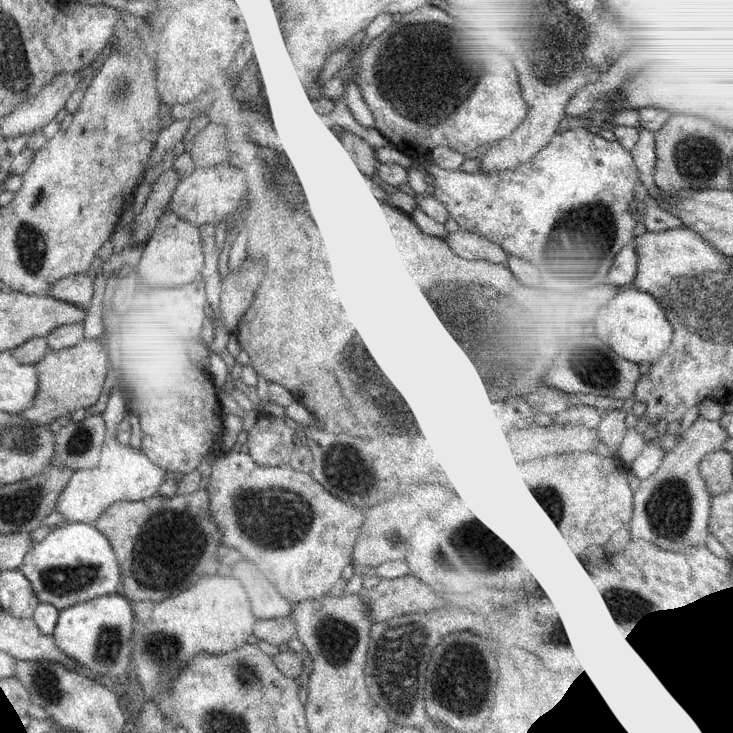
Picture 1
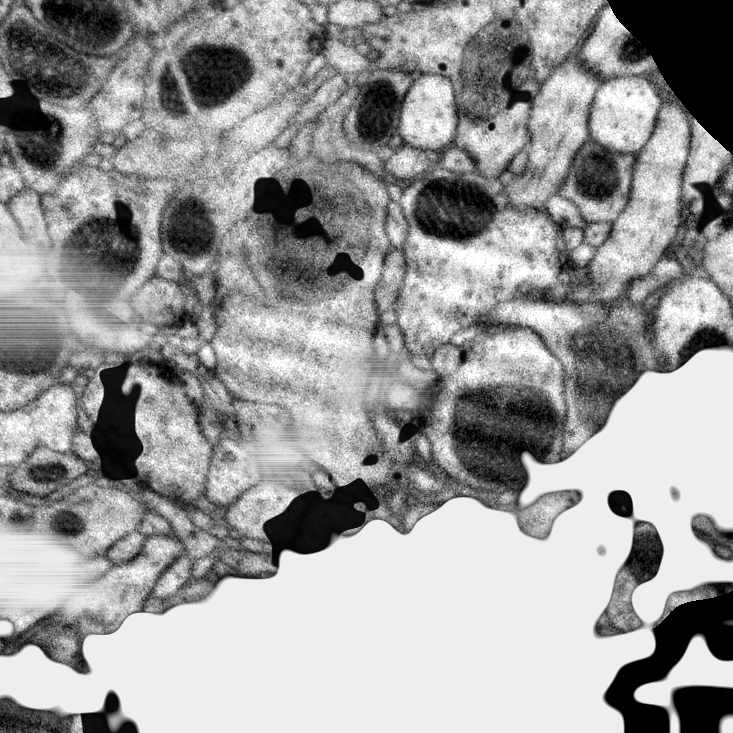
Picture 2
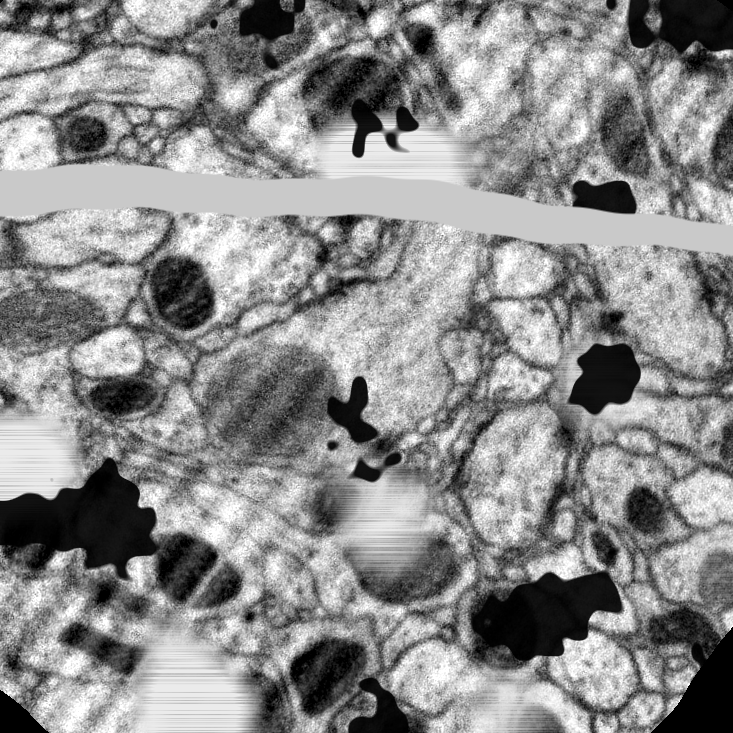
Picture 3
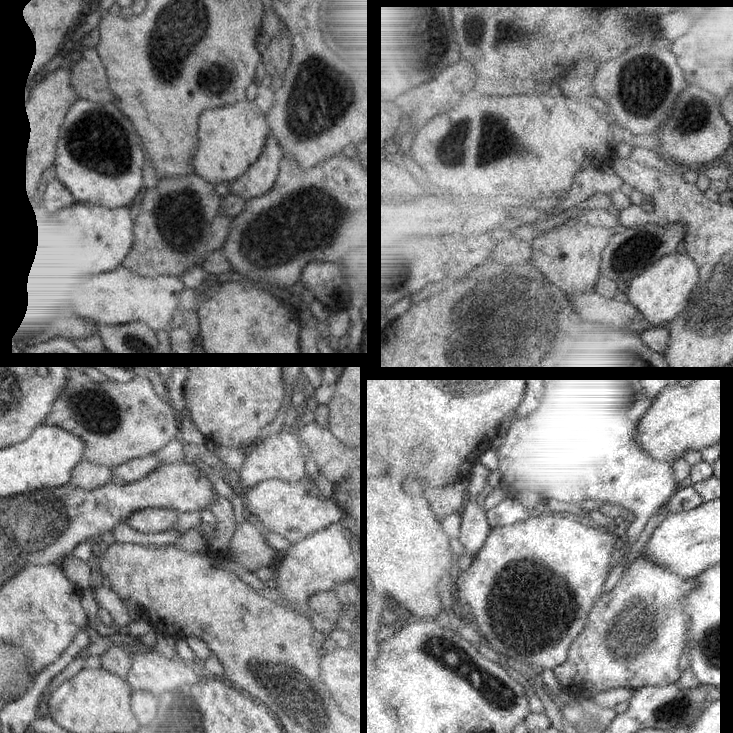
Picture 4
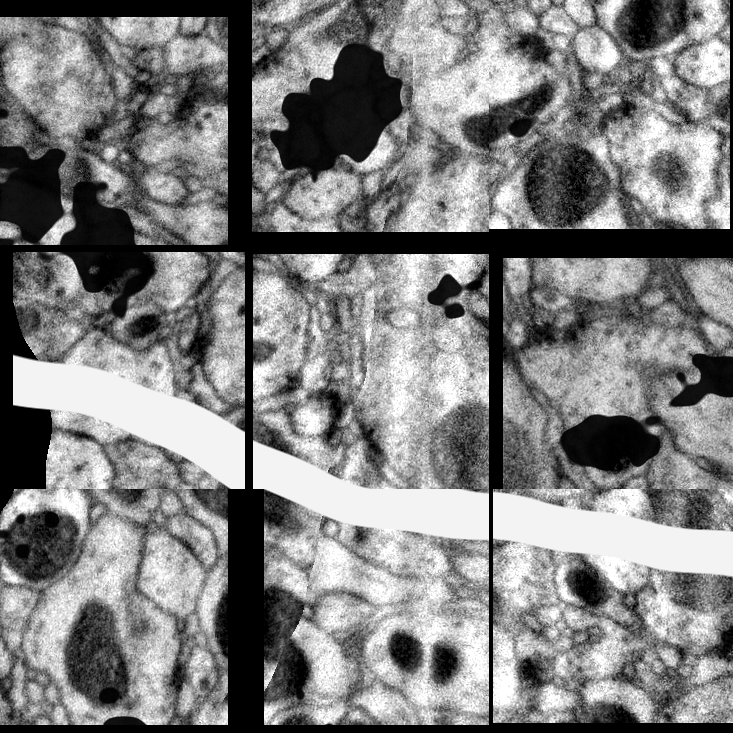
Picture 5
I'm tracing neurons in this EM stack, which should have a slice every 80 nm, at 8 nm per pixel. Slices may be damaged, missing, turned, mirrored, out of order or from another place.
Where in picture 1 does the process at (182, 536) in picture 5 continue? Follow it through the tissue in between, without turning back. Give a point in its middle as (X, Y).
(266, 603)

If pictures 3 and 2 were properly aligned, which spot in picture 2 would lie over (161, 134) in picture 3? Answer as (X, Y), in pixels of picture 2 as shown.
(563, 247)

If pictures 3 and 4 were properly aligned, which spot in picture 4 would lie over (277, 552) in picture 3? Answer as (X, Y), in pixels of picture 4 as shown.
(424, 200)

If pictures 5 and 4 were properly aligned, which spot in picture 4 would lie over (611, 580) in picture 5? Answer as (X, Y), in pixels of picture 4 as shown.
(658, 262)

